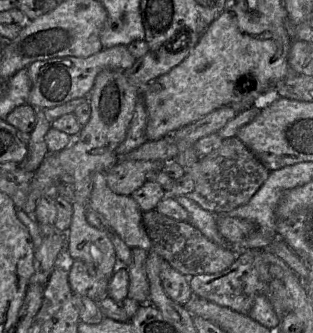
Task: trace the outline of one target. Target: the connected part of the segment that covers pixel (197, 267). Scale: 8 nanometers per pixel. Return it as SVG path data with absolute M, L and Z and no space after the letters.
M152 210L143 212L142 222L151 240L152 249L169 265L185 275L209 275L228 269L236 259L236 254L210 241L188 222L177 221Z

